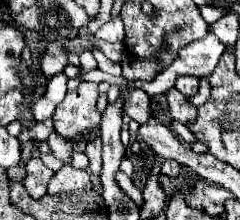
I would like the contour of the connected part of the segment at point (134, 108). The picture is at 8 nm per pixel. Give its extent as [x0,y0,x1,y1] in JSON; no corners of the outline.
[119,88,151,124]

